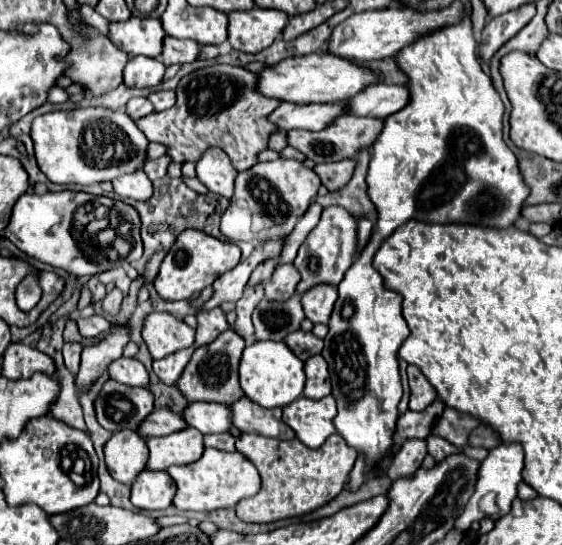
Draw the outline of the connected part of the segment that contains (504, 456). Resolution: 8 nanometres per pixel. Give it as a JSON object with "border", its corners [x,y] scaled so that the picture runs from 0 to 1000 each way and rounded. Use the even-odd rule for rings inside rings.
{"border":[[[888,817],[888,820],[874,824],[870,835],[867,835],[867,839],[856,846],[856,853],[852,853],[845,901],[842,901],[838,916],[831,919],[824,941],[813,949],[810,967],[813,967],[813,971],[831,971],[845,952],[856,952],[856,949],[859,949],[856,938],[852,938],[852,930],[849,930],[849,923],[852,923],[852,916],[856,916],[863,905],[870,905],[870,901],[884,905],[884,927],[888,927],[888,934],[891,934],[891,949],[902,945],[902,941],[909,938],[913,916],[920,912],[920,890],[927,886],[927,864],[931,864],[931,820],[927,820],[927,817]]]}

